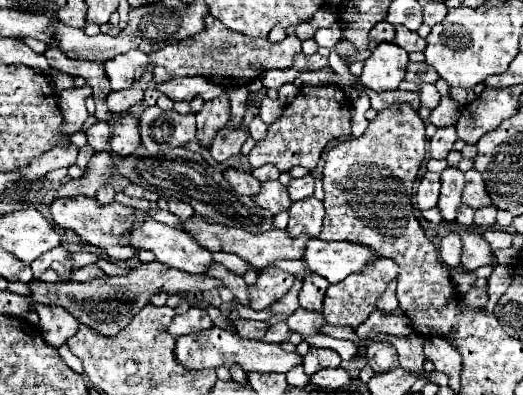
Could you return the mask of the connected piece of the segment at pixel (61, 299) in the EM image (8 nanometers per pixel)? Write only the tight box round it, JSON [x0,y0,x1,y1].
[31,261,223,335]

